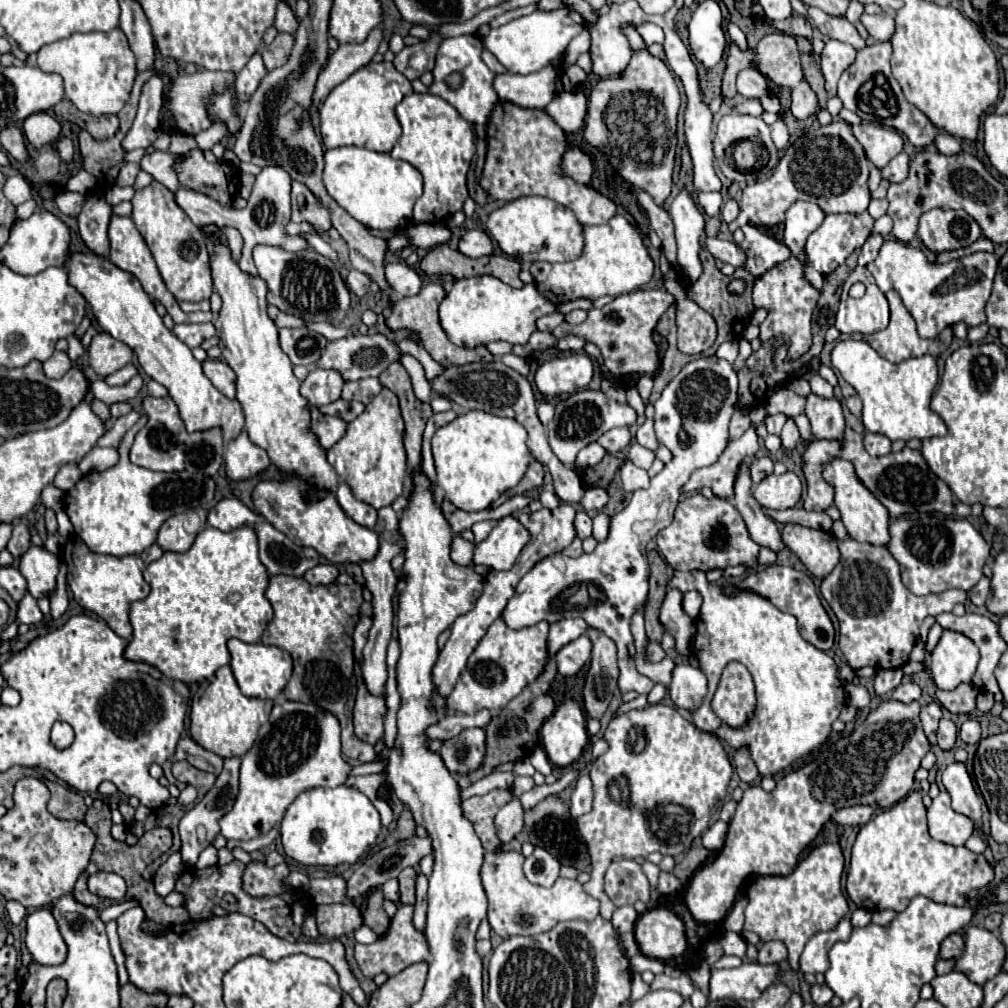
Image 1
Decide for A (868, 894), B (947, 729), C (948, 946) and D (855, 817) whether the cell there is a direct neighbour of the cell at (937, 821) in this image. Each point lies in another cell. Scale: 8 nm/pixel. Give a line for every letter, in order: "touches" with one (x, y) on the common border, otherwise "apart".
A: touches (934, 838)
B: apart
C: apart
D: apart

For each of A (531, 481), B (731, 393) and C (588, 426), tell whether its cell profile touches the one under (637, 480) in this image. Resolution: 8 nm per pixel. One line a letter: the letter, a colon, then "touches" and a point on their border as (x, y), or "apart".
A: apart
B: touches (642, 488)
C: apart

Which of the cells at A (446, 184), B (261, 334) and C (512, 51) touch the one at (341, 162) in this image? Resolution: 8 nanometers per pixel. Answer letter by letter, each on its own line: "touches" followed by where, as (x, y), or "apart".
A: touches (422, 181)
B: apart
C: apart

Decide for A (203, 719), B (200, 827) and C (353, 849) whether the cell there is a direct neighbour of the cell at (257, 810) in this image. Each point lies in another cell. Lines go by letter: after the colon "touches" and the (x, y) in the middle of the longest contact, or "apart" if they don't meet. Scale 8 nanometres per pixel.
A: touches (259, 729)
B: touches (234, 800)
C: touches (306, 790)

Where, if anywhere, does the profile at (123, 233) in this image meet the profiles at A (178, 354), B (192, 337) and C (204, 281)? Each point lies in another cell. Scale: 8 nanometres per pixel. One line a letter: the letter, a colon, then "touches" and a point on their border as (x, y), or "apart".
A: touches (131, 274)
B: touches (193, 322)
C: touches (154, 260)

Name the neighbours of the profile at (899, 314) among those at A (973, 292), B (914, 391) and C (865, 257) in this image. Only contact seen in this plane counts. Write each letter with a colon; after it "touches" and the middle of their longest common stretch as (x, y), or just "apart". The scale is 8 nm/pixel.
A: touches (913, 317)
B: touches (877, 351)
C: apart

